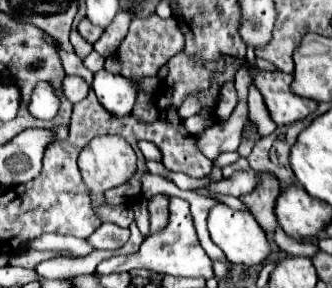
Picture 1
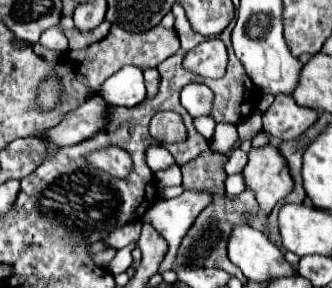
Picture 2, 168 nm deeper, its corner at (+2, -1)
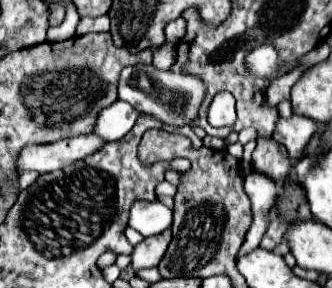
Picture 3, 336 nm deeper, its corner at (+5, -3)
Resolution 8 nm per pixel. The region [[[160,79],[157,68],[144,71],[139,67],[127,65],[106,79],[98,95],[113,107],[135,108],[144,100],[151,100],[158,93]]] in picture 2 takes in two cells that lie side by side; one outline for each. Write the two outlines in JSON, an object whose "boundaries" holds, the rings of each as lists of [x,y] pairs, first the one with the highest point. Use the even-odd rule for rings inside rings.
{"boundaries":[[[[133,65],[124,66],[106,79],[98,95],[113,107],[135,108],[146,100],[145,71]]],[[[150,68],[145,71],[146,100],[151,100],[158,93],[161,76],[157,68]]]]}

